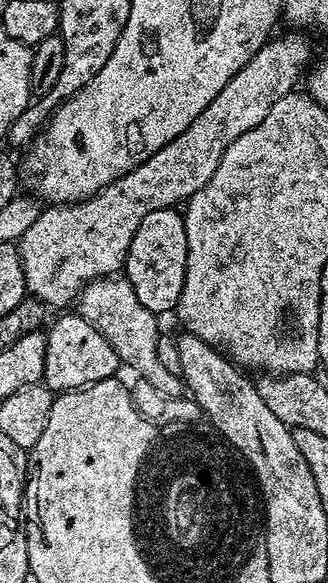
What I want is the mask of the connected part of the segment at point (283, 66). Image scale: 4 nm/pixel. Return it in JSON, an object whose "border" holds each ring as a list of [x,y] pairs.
{"border":[[[287,33],[291,34],[283,34],[280,38],[275,36],[266,42],[253,56],[253,60],[249,60],[249,64],[245,64],[245,68],[233,75],[229,84],[221,88],[221,92],[217,92],[209,108],[205,108],[205,112],[201,112],[201,116],[197,116],[197,120],[193,120],[193,124],[189,124],[189,128],[185,128],[181,136],[169,140],[169,144],[165,144],[161,152],[133,168],[133,172],[109,183],[101,193],[94,194],[83,202],[51,204],[40,209],[37,220],[33,220],[29,230],[17,240],[19,259],[27,281],[26,293],[30,297],[44,302],[48,308],[70,307],[67,305],[70,302],[72,305],[78,299],[79,293],[95,279],[118,275],[124,269],[129,244],[133,244],[133,236],[137,236],[137,228],[141,228],[141,220],[145,220],[149,212],[178,207],[186,203],[198,190],[205,188],[205,184],[209,184],[209,176],[217,172],[217,164],[221,164],[225,148],[229,148],[229,144],[233,144],[237,136],[249,132],[249,128],[257,128],[257,124],[261,124],[261,120],[269,116],[269,108],[273,108],[273,104],[277,104],[281,96],[292,93],[298,87],[295,86],[298,82],[300,85],[312,61],[311,46],[307,43],[306,33]]]}

